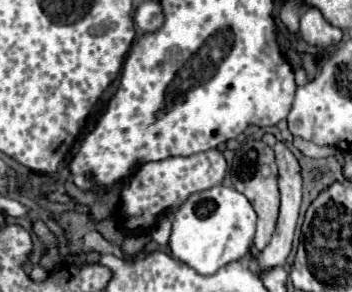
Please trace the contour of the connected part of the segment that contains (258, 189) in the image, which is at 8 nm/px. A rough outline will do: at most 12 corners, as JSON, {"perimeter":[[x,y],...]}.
{"perimeter":[[241,143],[233,187],[257,213],[253,243],[263,251],[279,213],[273,149]]}

